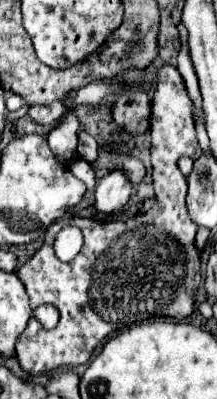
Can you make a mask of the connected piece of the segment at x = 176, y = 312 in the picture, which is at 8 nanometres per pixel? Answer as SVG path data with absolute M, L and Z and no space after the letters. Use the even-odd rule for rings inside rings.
M162 66L156 72L156 92L152 100L152 122L150 122L150 136L152 136L152 174L154 174L154 192L156 204L134 218L128 220L112 220L112 222L98 222L90 218L66 218L56 220L44 234L44 244L40 250L16 272L22 280L28 296L30 306L36 308L38 304L54 304L60 312L58 326L52 330L42 328L36 318L30 318L24 334L18 338L16 344L16 358L24 372L28 374L46 374L62 366L82 366L90 360L94 350L108 338L108 334L130 330L138 324L148 324L156 318L176 318L184 320L194 310L194 294L200 284L200 254L194 248L194 236L198 226L192 224L188 210L186 210L186 178L178 168L178 160L188 156L194 158L198 150L198 136L192 118L192 100L186 92L186 84L180 72L174 66ZM64 226L78 226L84 232L84 246L80 254L72 262L60 262L54 254L54 238Z

